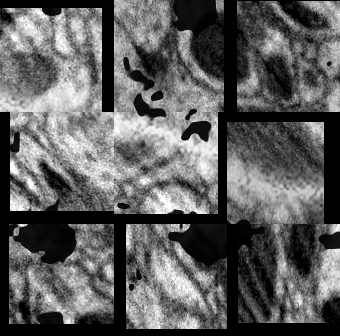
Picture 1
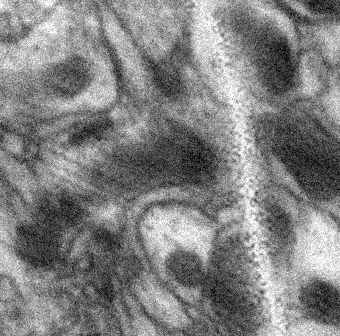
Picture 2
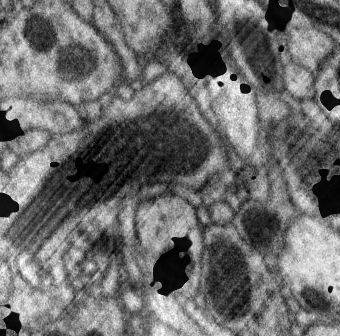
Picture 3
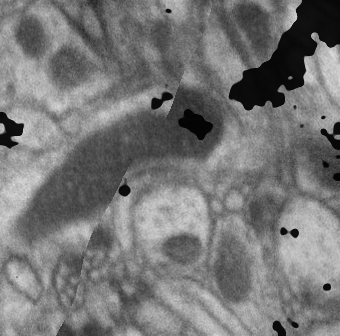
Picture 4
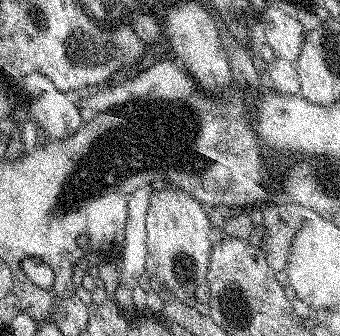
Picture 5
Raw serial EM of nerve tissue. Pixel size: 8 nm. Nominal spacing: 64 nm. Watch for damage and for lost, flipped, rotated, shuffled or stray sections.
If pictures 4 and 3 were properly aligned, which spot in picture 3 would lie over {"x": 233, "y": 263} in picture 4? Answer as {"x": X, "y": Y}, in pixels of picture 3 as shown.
{"x": 226, "y": 279}

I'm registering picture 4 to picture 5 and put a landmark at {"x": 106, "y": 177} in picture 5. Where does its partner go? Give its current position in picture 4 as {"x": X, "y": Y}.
{"x": 79, "y": 195}

